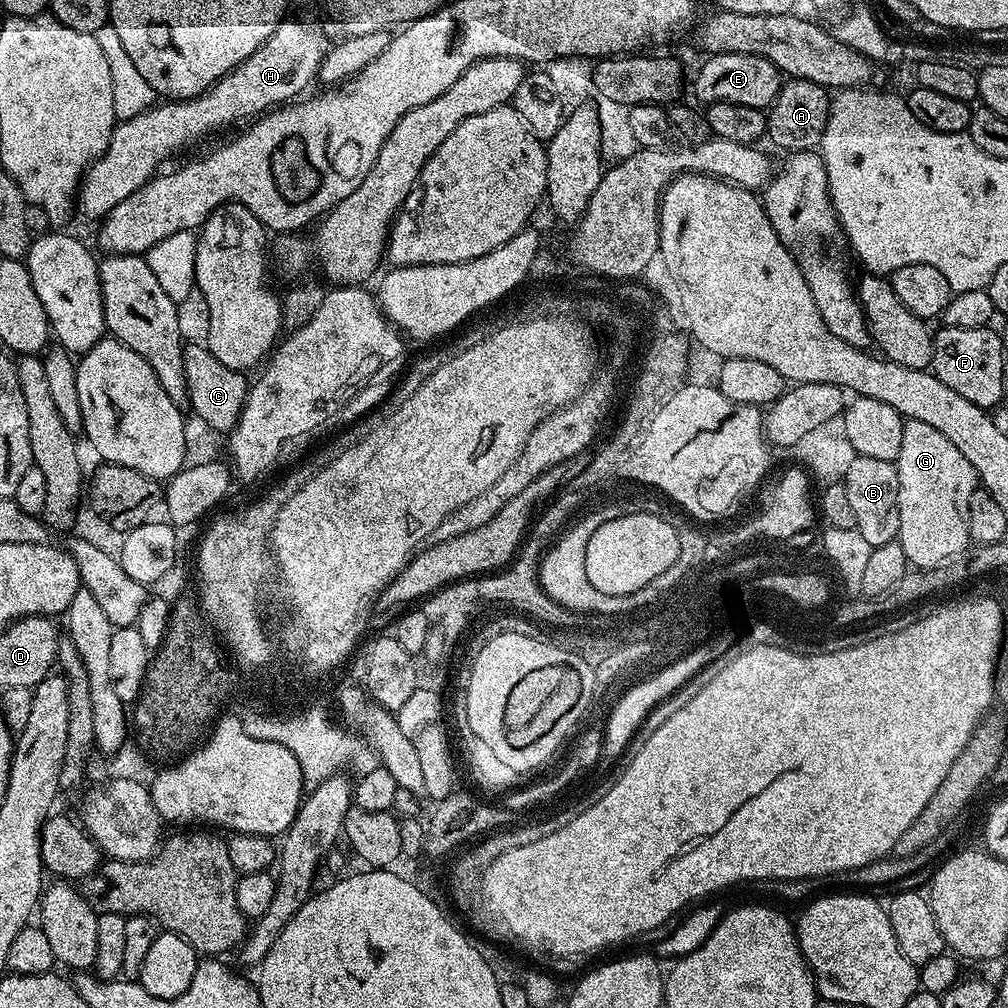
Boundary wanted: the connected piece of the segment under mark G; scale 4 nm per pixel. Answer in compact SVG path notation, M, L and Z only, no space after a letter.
M905 420L902 430L902 450L894 463L898 474L898 510L900 511L898 539L902 550L913 569L936 567L970 544L968 503L970 494L974 494L978 486L974 466L970 466L970 462L962 458L958 446L954 446L954 442L946 438L946 434L934 430L934 426L926 426L926 422L917 420Z

